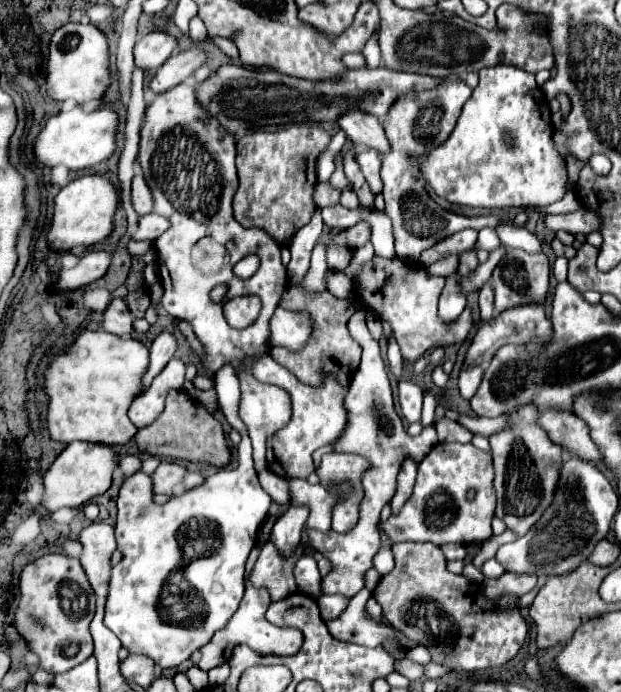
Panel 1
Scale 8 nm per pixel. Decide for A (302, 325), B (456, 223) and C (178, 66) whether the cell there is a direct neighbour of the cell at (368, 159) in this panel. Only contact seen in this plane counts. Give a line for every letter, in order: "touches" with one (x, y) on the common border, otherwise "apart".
A: apart
B: touches (380, 174)
C: apart

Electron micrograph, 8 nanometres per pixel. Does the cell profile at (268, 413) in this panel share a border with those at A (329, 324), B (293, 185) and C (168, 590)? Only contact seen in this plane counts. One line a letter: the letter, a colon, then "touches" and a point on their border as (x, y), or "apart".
A: touches (282, 295)
B: touches (233, 197)
C: touches (237, 411)

